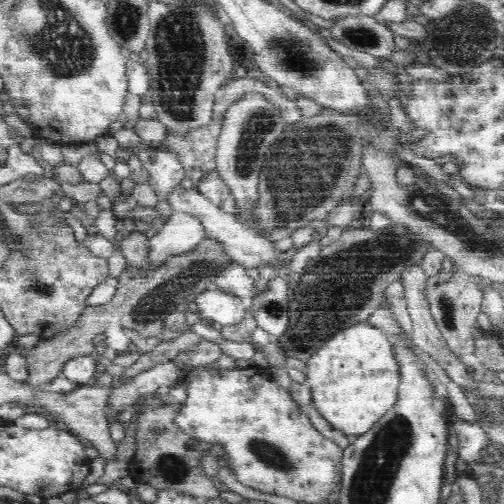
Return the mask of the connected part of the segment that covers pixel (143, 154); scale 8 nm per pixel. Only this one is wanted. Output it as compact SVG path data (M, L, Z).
M146 148L133 152L142 161L149 173L149 186L154 188L159 200L165 200L170 190L179 186L184 177L184 167L180 159L171 152L164 152L162 148Z

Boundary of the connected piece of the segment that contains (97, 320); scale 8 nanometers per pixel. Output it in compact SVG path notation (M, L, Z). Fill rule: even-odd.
M135 230L129 235L124 236L120 242L120 248L126 259L126 265L123 272L117 278L119 283L115 295L106 304L88 306L83 314L80 315L80 318L77 319L74 327L64 330L62 334L57 335L54 339L40 340L34 348L25 352L28 366L28 380L26 380L26 385L38 389L42 384L47 384L54 380L54 378L59 377L68 360L72 360L73 358L82 355L100 355L95 352L94 337L104 333L110 324L123 326L126 331L132 329L144 337L163 337L165 330L163 321L166 318L166 315L175 309L176 304L184 300L194 301L196 296L201 292L216 289L217 284L214 282L215 276L224 267L227 267L230 263L234 262L234 260L231 260L224 252L225 248L221 242L218 242L213 238L206 238L202 240L194 250L178 256L166 258L156 270L152 270L152 272L148 272L148 274L144 274L144 276L140 276L140 278L135 278L135 276L133 276L134 269L148 270L148 268L150 268L148 262L149 240L147 239L146 233Z

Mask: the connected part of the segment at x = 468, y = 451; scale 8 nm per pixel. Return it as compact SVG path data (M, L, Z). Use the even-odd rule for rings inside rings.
M453 418L451 423L454 426L454 432L458 435L458 454L460 463L463 465L474 461L477 456L481 456L480 450L492 447L488 435L478 422L466 422Z

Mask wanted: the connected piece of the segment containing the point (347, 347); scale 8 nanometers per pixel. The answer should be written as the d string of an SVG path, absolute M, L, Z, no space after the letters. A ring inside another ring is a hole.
M368 322L356 323L333 334L307 360L306 377L311 388L309 403L333 429L339 429L346 436L365 434L398 400L401 377L400 368L396 366L392 343L384 330Z

